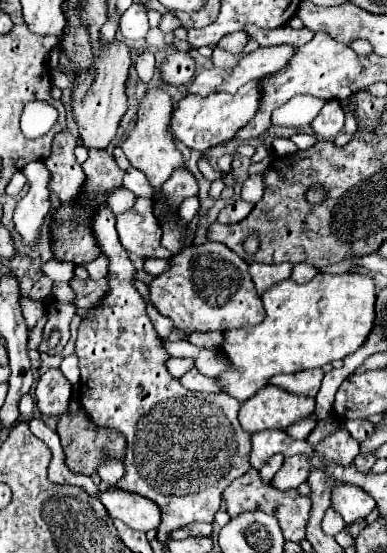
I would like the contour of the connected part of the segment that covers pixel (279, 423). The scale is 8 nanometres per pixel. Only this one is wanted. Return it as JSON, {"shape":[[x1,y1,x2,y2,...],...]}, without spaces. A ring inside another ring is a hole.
{"shape":[[265,385,253,399,241,403,239,423,247,433,259,433,265,429,285,431,289,425,305,419,313,413,315,399,293,395,275,385]]}

